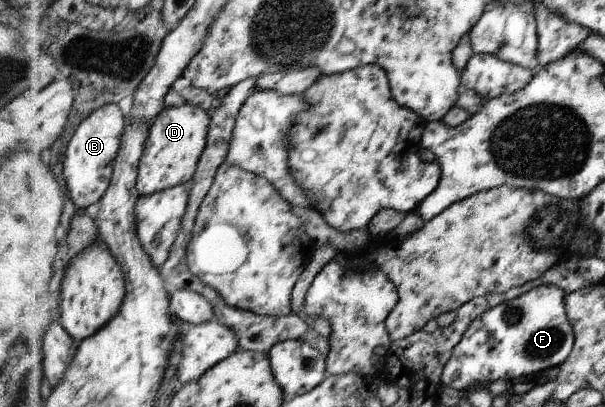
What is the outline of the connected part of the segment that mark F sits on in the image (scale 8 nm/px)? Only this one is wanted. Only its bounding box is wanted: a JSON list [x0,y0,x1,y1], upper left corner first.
[441,285,573,391]

